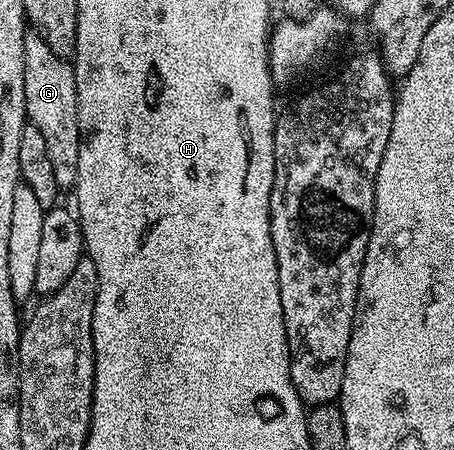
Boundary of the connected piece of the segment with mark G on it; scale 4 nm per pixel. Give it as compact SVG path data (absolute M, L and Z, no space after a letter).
M35 34L25 38L24 89L28 123L38 126L50 153L50 166L54 169L54 182L61 190L72 190L78 178L78 150L80 149L80 123L76 105L76 70L65 57L54 54L46 42Z

